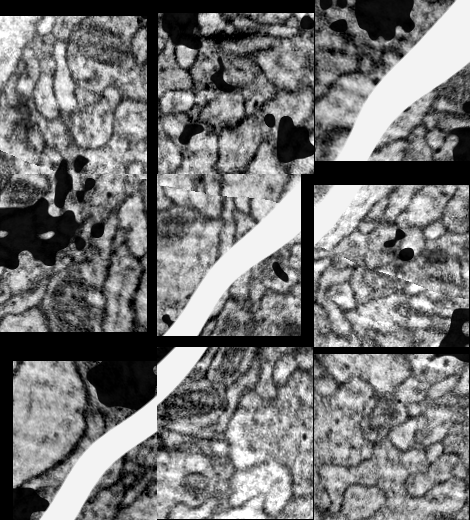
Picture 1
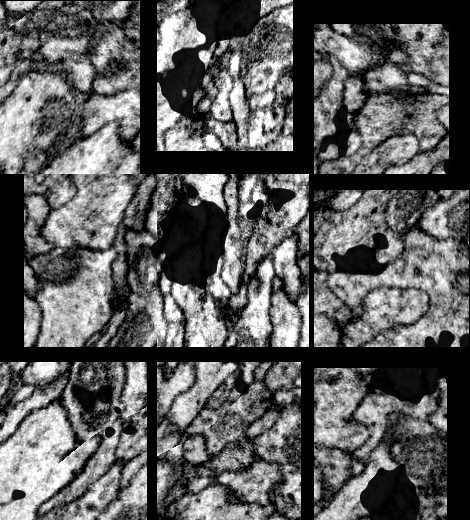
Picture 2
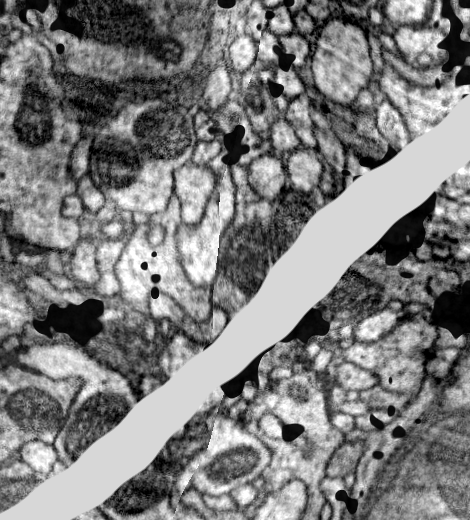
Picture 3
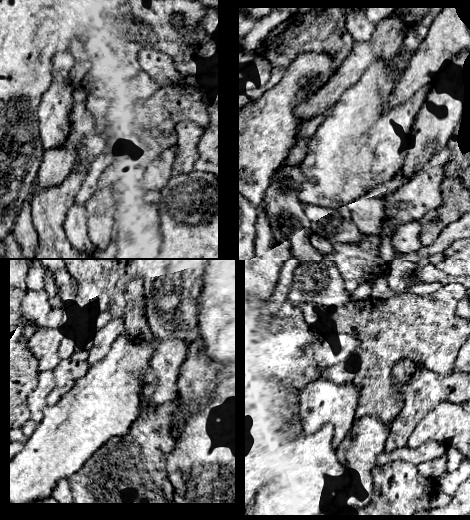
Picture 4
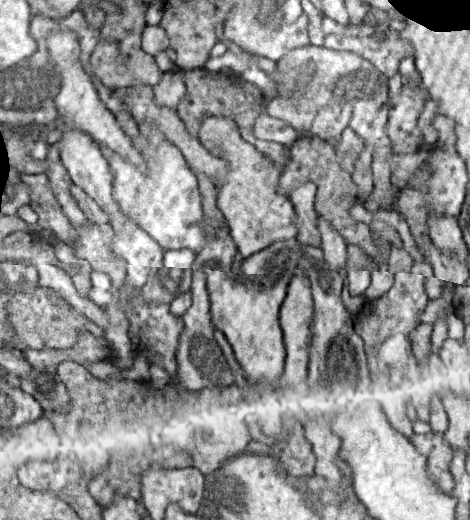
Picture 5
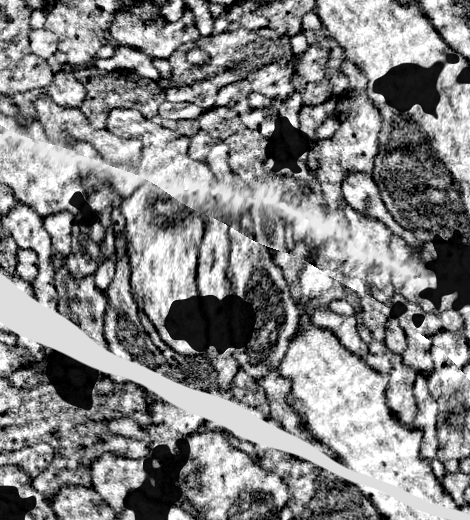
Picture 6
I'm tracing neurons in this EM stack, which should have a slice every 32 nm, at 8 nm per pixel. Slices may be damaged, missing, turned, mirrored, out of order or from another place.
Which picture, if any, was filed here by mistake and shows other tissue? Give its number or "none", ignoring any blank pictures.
3

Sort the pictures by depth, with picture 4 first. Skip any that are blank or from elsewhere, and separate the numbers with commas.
4, 5, 6, 2, 1

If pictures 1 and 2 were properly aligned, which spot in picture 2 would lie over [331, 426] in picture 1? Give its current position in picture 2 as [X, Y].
[346, 237]

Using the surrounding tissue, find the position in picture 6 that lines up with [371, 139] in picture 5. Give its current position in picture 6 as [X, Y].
[278, 97]

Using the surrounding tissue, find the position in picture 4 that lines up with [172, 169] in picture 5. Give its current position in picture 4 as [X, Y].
[345, 118]

